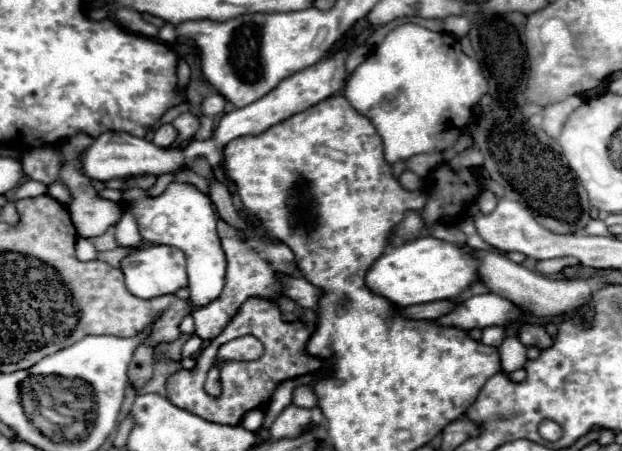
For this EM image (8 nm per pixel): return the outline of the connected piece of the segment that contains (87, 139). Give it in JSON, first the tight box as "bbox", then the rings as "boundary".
{"bbox":[60,134,122,238],"boundary":[[[74,134],[72,138],[68,138],[64,144],[62,144],[62,170],[60,170],[60,182],[68,184],[70,190],[72,190],[72,202],[68,204],[68,210],[70,210],[70,218],[78,230],[78,236],[82,238],[92,238],[92,236],[100,236],[104,234],[110,226],[114,226],[120,216],[122,216],[122,208],[120,204],[116,202],[110,202],[110,200],[104,200],[98,196],[98,192],[92,188],[90,184],[90,178],[86,178],[80,170],[80,162],[78,162],[78,154],[90,146],[94,142],[92,136],[88,134]]]}

